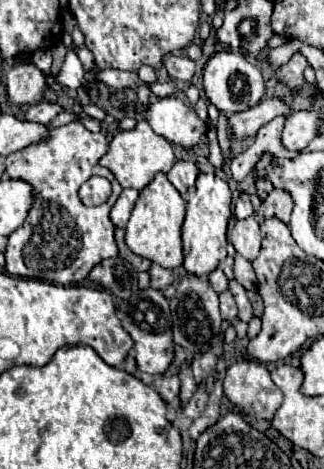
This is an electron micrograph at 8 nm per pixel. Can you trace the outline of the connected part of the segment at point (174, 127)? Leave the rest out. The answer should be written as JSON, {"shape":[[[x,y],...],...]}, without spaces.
{"shape":[[[170,95],[156,99],[154,103],[142,105],[134,101],[118,103],[116,109],[124,113],[142,113],[146,123],[158,133],[160,137],[168,139],[176,147],[188,151],[194,147],[204,147],[206,133],[210,131],[210,117],[200,119],[192,107],[188,107],[182,99]]]}

